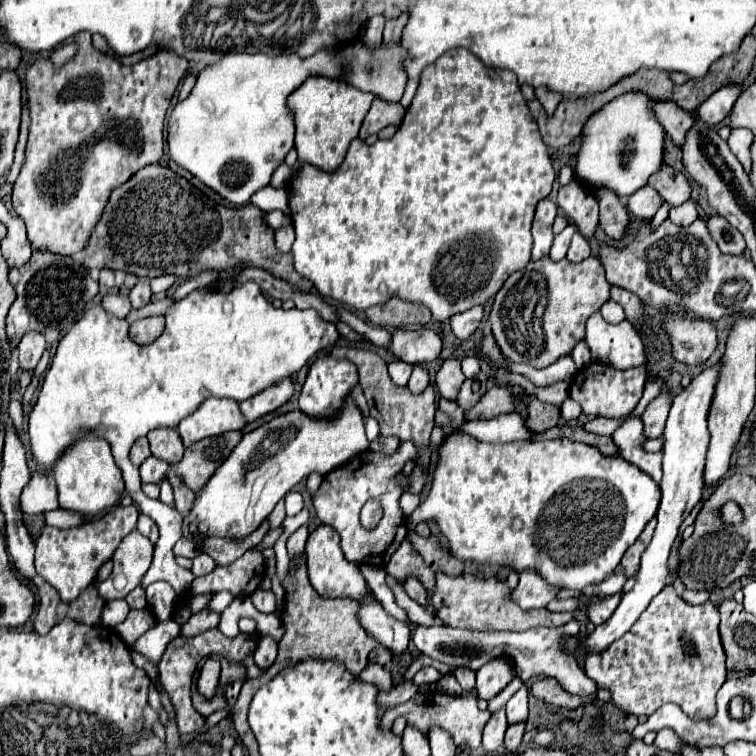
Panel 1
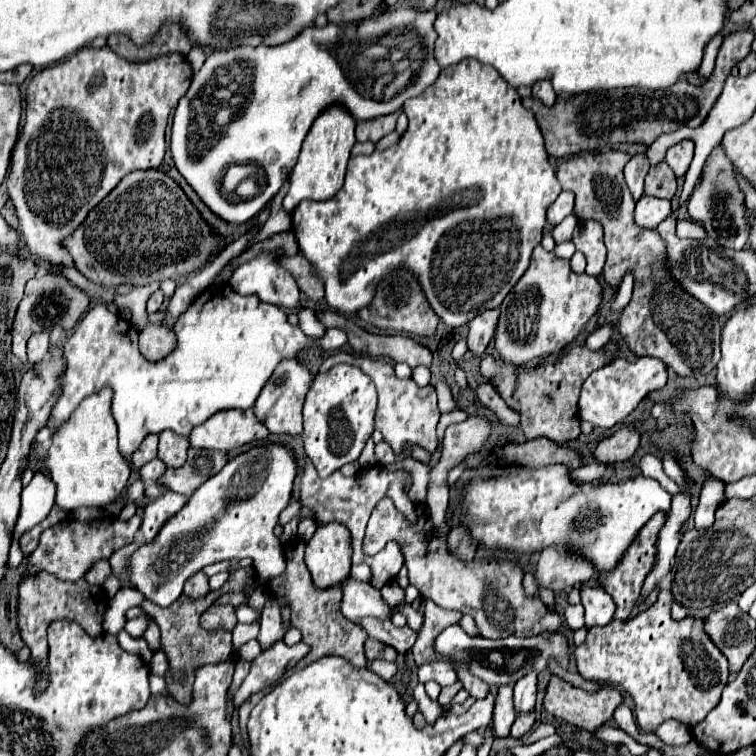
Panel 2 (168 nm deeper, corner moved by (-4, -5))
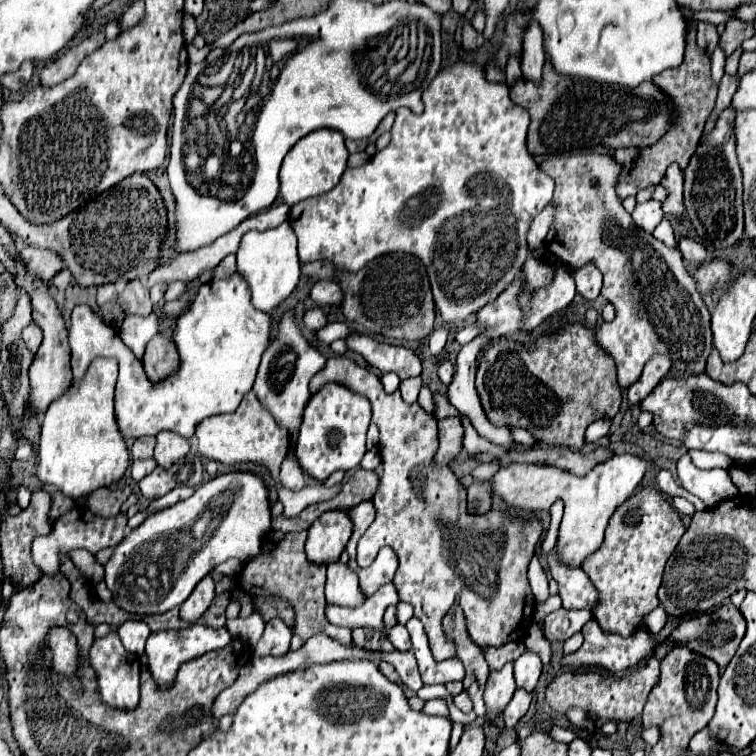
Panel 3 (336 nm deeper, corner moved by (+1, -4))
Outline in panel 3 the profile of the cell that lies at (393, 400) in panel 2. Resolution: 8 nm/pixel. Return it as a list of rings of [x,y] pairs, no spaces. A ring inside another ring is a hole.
[[[333,356],[327,360],[325,368],[319,370],[310,380],[311,394],[315,394],[325,382],[341,382],[371,400],[373,406],[373,422],[379,426],[379,454],[383,462],[383,476],[379,488],[373,496],[373,504],[377,516],[373,524],[365,530],[357,546],[357,564],[361,568],[369,566],[381,546],[391,546],[399,558],[399,568],[395,574],[395,586],[399,598],[409,602],[415,608],[415,616],[423,622],[427,632],[429,645],[434,658],[446,660],[456,657],[453,642],[446,639],[446,634],[440,625],[445,610],[449,610],[455,602],[463,608],[467,618],[469,636],[479,646],[503,646],[511,640],[523,640],[529,626],[533,624],[535,598],[527,580],[527,566],[531,556],[535,554],[535,546],[541,538],[541,524],[537,518],[521,522],[503,512],[487,512],[483,516],[473,516],[467,512],[465,488],[457,480],[455,474],[441,474],[441,468],[431,466],[431,458],[439,446],[437,440],[437,418],[431,412],[425,412],[419,402],[407,404],[401,398],[401,392],[395,390],[387,394],[377,374],[359,366],[347,356]]]

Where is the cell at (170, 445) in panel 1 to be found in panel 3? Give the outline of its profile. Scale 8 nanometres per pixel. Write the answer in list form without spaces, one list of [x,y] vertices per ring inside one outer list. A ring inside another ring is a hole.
[[[159,432],[155,446],[155,460],[161,468],[173,466],[189,452],[189,440],[175,432]]]

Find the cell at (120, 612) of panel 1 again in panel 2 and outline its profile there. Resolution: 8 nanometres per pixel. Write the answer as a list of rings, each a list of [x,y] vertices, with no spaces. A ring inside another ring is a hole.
[[[140,615],[140,617],[136,617],[136,619],[132,619],[132,621],[128,621],[126,623],[126,631],[128,631],[128,635],[130,637],[134,637],[134,639],[140,639],[142,635],[144,635],[144,631],[146,631],[146,627],[150,625],[150,617],[146,617],[146,615]]]

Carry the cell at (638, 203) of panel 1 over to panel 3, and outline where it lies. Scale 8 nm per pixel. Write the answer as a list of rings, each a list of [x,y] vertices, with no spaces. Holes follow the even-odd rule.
[[[647,200],[643,204],[637,204],[633,210],[633,222],[643,228],[645,232],[653,232],[655,226],[663,220],[663,210],[661,210],[661,202],[657,200]]]

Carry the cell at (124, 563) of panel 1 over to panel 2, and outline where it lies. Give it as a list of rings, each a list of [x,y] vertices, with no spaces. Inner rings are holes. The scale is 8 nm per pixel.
[[[130,543],[118,551],[114,551],[114,555],[108,559],[110,561],[110,567],[116,575],[122,575],[122,571],[126,571],[126,563],[128,563],[128,557],[138,549],[136,543]]]

